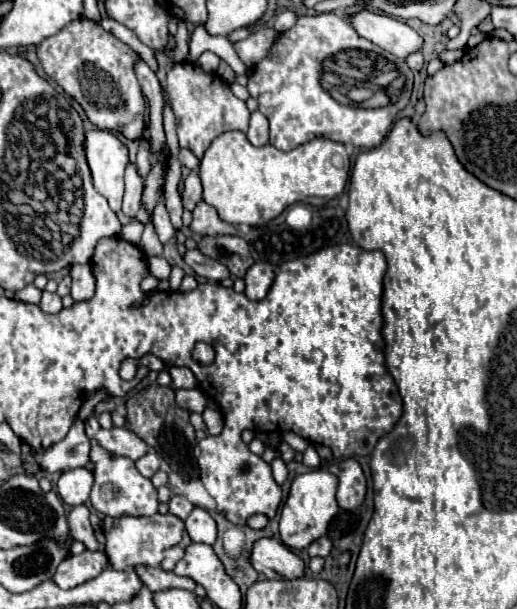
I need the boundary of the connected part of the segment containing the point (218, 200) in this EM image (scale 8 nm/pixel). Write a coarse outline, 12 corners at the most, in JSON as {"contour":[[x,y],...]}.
{"contour":[[242,131],[200,161],[204,201],[262,227],[292,203],[324,205],[350,157],[318,137],[292,151]]}

